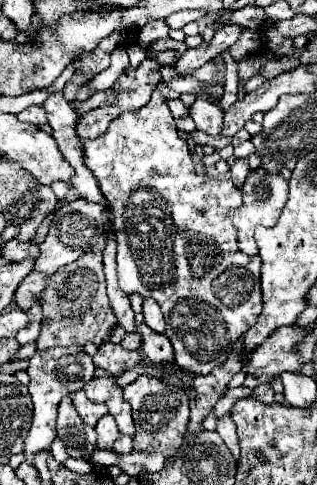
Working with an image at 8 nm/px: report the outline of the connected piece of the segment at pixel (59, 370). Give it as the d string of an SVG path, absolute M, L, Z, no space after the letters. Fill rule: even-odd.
M52 347L46 351L38 351L32 359L30 365L26 369L26 373L30 375L30 397L34 401L34 421L32 421L32 429L26 437L26 445L24 445L24 457L28 463L32 463L34 455L38 451L50 449L52 441L56 439L56 411L58 405L62 401L64 395L80 391L92 377L94 377L94 361L90 355L84 353L84 347Z

